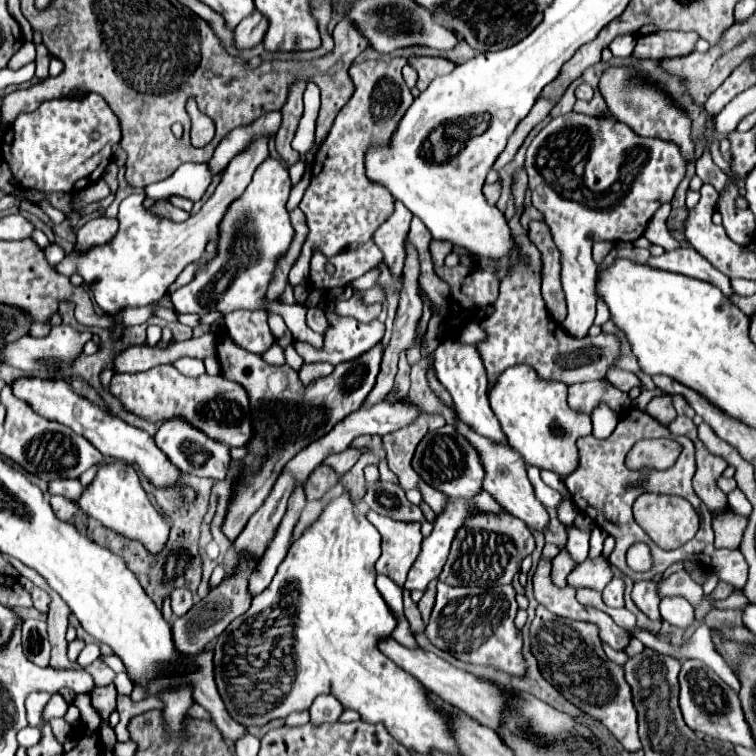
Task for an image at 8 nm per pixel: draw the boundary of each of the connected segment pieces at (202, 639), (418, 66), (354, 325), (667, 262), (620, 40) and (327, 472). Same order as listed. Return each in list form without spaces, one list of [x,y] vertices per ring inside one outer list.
[[[242,562],[242,566],[232,576],[228,576],[220,586],[212,588],[206,598],[202,598],[198,604],[192,606],[192,610],[188,610],[188,614],[176,618],[176,622],[172,624],[172,634],[174,634],[174,644],[178,652],[200,654],[200,650],[208,650],[208,646],[218,638],[218,634],[222,634],[234,618],[238,618],[248,610],[252,602],[248,594],[248,576],[252,574],[252,570],[254,570],[254,564]]]
[[[410,56],[408,64],[418,72],[418,90],[426,90],[428,84],[438,76],[438,74],[448,74],[456,68],[452,60],[446,60],[442,56]]]
[[[326,314],[330,326],[324,334],[324,348],[316,350],[308,342],[294,342],[296,352],[308,362],[330,362],[332,366],[340,362],[350,362],[360,358],[376,346],[384,336],[382,322],[360,324],[354,318],[338,318],[336,314]]]
[[[678,248],[674,254],[662,254],[658,258],[650,256],[648,266],[666,270],[666,272],[684,274],[684,276],[698,278],[698,280],[706,280],[706,282],[718,286],[726,296],[734,296],[730,278],[726,274],[722,274],[720,270],[716,270],[702,254],[690,254],[690,250],[686,250],[686,248]]]
[[[616,36],[612,42],[610,42],[610,52],[616,56],[616,58],[626,58],[626,56],[630,56],[632,54],[632,50],[634,50],[634,46],[636,46],[636,38],[634,36]]]
[[[322,464],[322,466],[318,466],[318,468],[310,474],[310,478],[308,478],[306,484],[304,484],[306,498],[308,498],[308,500],[320,500],[320,498],[322,498],[332,486],[336,486],[338,482],[340,482],[340,474],[338,474],[334,468]]]

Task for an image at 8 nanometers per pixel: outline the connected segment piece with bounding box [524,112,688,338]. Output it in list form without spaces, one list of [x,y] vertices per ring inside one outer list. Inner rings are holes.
[[[578,112],[552,118],[552,122],[538,132],[526,152],[528,188],[532,192],[532,204],[542,212],[546,224],[552,230],[554,242],[562,254],[562,288],[566,294],[568,316],[562,328],[574,336],[584,338],[594,324],[596,316],[596,264],[592,260],[592,244],[600,240],[608,242],[634,242],[638,240],[660,204],[670,202],[674,190],[686,176],[684,154],[674,142],[662,142],[660,138],[640,138],[632,134],[628,126],[616,122],[616,118],[598,118]]]

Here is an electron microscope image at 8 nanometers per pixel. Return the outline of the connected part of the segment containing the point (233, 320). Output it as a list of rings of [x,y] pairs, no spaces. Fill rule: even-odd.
[[[234,310],[232,314],[226,314],[224,320],[226,320],[226,330],[228,330],[230,338],[248,352],[264,354],[276,342],[274,334],[268,326],[268,312],[266,310]]]

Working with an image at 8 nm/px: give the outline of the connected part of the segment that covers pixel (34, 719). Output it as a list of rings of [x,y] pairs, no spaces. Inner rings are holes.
[[[32,692],[26,700],[26,716],[28,716],[28,724],[30,726],[40,726],[42,724],[42,710],[46,706],[46,702],[50,700],[52,694],[48,692]]]

